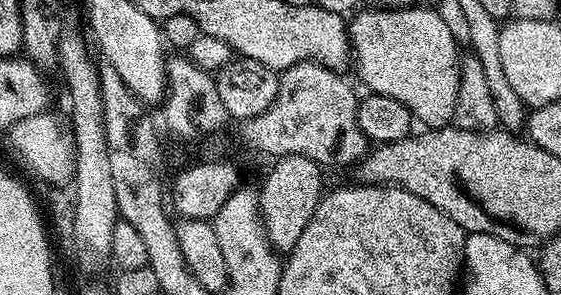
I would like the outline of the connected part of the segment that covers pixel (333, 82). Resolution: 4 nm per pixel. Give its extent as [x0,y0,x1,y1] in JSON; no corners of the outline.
[240,61,371,167]

